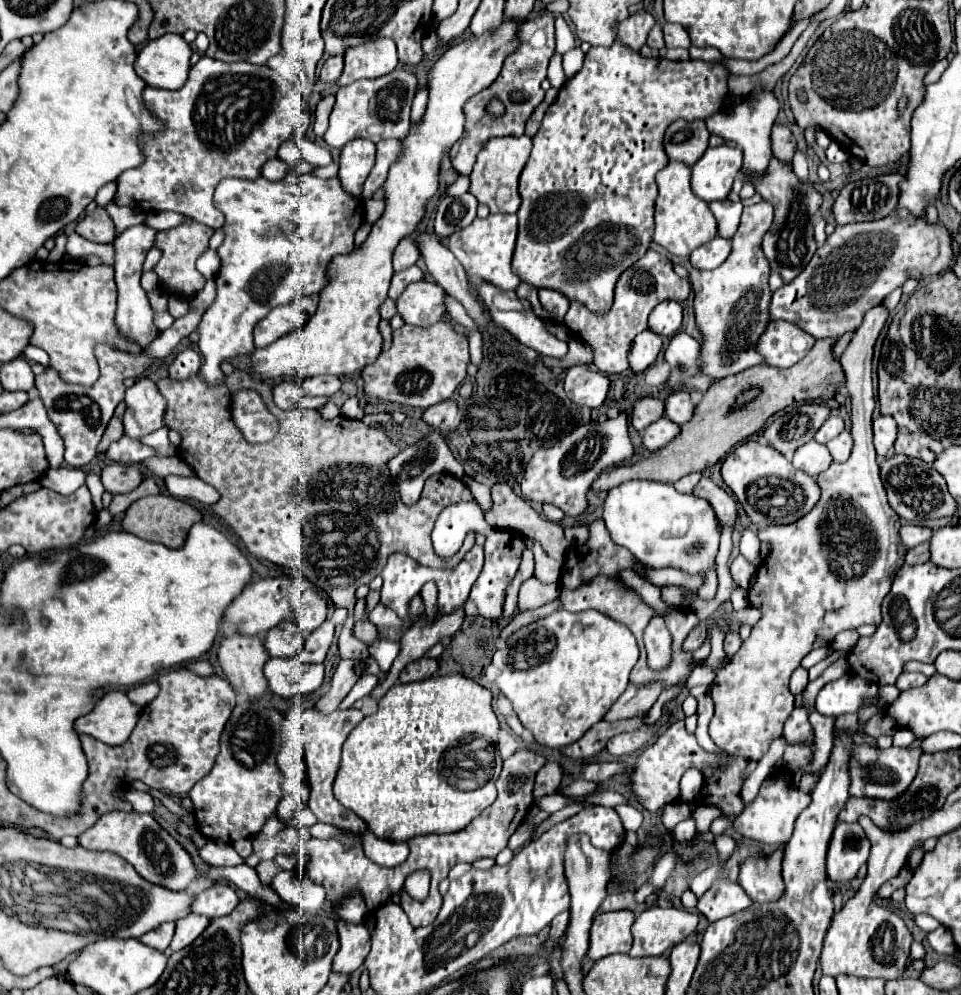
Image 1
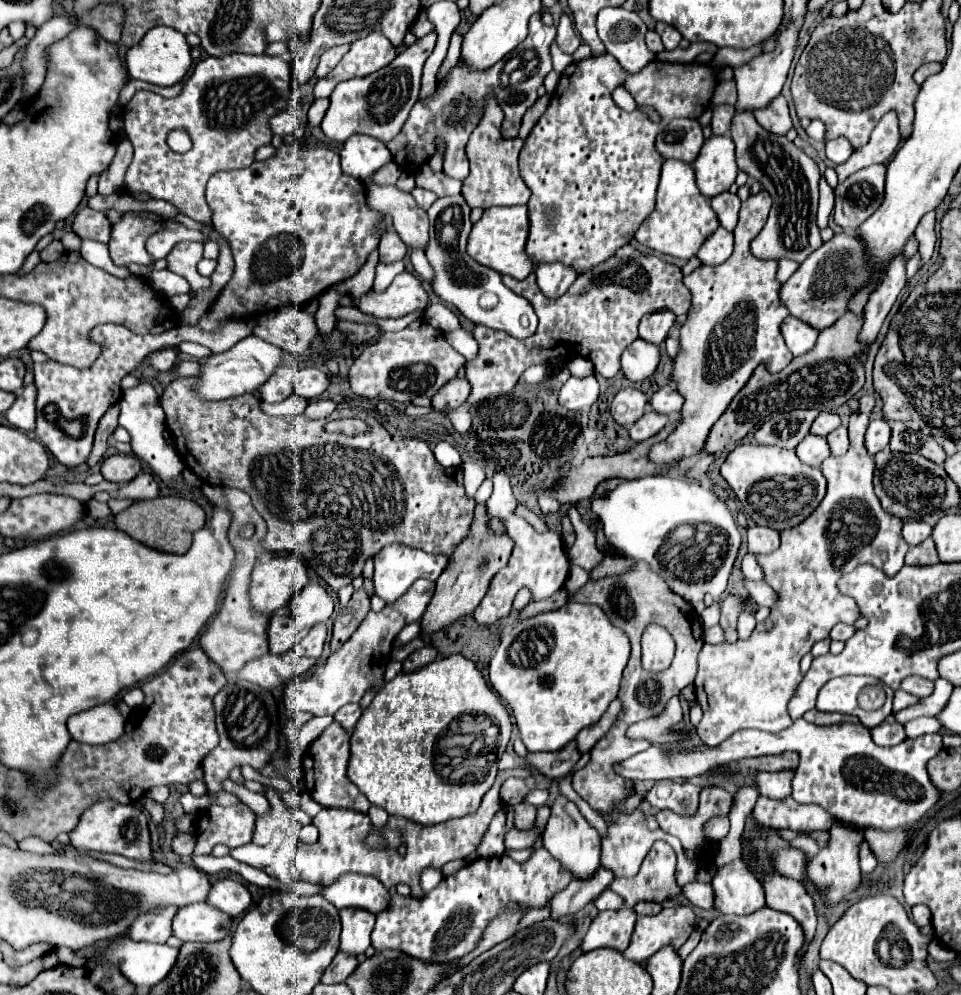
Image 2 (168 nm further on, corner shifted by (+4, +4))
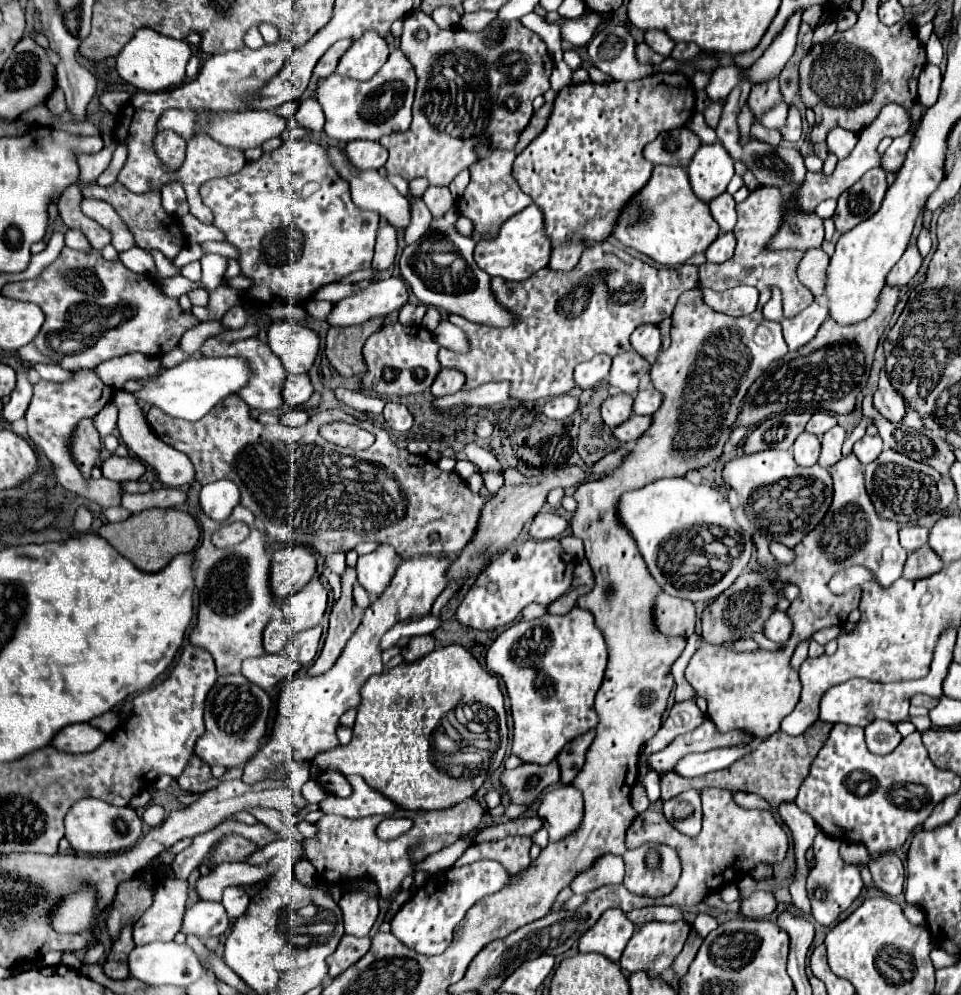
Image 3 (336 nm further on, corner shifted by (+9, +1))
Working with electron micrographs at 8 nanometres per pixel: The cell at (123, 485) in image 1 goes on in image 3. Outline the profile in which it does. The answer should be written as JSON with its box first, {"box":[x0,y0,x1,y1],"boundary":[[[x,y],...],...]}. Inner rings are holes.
{"box":[101,455,145,483],"boundary":[[[111,455],[109,459],[103,461],[101,471],[105,479],[123,483],[123,481],[137,481],[145,473],[145,465],[135,455],[127,455],[127,457]]]}

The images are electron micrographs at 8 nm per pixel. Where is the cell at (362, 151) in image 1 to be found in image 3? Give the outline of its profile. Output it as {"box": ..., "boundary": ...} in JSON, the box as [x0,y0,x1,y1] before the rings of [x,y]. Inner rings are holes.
{"box":[345,141,389,171],"boundary":[[[351,141],[345,147],[345,155],[351,167],[359,167],[359,171],[367,171],[367,169],[383,167],[389,153],[377,141]]]}

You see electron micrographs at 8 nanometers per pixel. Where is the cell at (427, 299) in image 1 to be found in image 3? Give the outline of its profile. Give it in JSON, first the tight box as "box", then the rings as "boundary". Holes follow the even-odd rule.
{"box":[327,277,409,327],"boundary":[[[389,277],[385,281],[369,283],[367,289],[361,289],[355,295],[335,303],[327,321],[329,325],[337,327],[359,325],[373,317],[385,317],[393,311],[399,311],[407,301],[409,293],[405,281],[399,277]]]}

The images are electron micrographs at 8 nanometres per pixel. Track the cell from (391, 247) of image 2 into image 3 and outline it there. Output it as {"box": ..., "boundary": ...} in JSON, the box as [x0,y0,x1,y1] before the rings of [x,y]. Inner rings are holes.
{"box":[373,225,397,271],"boundary":[[[385,225],[377,233],[377,245],[375,245],[375,257],[373,257],[373,267],[377,271],[389,269],[395,261],[397,255],[397,237],[395,229],[391,225]]]}

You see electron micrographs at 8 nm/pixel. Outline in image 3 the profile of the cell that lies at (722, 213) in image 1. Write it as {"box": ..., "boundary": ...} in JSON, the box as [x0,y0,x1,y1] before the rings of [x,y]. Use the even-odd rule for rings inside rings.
{"box":[709,193,737,233],"boundary":[[[721,193],[719,197],[715,197],[709,203],[709,209],[711,209],[711,215],[719,223],[719,227],[721,227],[723,233],[727,233],[727,231],[731,231],[735,227],[735,223],[737,223],[735,199],[729,193]]]}

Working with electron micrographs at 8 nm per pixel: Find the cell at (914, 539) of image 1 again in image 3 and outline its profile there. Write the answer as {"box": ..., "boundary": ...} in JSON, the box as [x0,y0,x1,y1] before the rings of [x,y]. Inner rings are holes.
{"box":[899,527,929,553],"boundary":[[[903,527],[899,531],[899,539],[901,539],[901,545],[911,553],[919,547],[923,547],[927,543],[927,535],[929,535],[929,529],[925,527]]]}

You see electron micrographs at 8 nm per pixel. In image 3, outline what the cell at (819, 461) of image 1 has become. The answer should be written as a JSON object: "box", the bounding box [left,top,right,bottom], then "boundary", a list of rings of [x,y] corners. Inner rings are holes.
{"box":[793,431,821,467],"boundary":[[[803,431],[793,443],[793,457],[803,467],[813,467],[819,459],[819,451],[821,451],[819,437],[811,435],[807,431]]]}

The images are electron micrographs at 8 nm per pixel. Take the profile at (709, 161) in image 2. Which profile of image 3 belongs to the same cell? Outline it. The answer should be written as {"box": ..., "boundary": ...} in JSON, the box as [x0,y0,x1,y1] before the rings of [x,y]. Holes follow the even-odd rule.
{"box":[689,143,733,203],"boundary":[[[721,143],[701,145],[689,169],[689,179],[695,195],[709,203],[721,195],[733,177],[733,159]]]}

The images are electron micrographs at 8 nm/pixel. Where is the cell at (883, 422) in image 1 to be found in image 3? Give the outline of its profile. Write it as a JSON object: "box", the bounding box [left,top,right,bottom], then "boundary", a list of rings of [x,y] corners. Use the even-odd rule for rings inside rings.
{"box":[853,433,883,465],"boundary":[[[867,433],[863,439],[859,439],[859,441],[853,445],[853,451],[855,451],[857,459],[859,459],[863,465],[867,465],[867,463],[871,463],[873,459],[879,457],[879,453],[883,451],[883,441],[881,441],[879,435],[869,435],[869,433]]]}

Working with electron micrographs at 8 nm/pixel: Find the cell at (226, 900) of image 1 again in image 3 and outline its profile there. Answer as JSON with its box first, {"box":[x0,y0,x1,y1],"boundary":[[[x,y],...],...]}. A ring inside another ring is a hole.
{"box":[221,887,249,919],"boundary":[[[227,887],[227,891],[223,891],[221,903],[223,903],[227,915],[231,919],[237,919],[245,913],[245,909],[249,905],[249,895],[241,887]]]}

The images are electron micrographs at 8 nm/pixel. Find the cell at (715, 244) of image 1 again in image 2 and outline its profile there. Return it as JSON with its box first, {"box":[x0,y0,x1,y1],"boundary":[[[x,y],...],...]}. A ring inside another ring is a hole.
{"box":[696,228,734,264],"boundary":[[[718,228],[700,248],[700,252],[696,254],[702,264],[722,264],[726,262],[730,256],[732,256],[732,250],[734,250],[734,236],[732,232],[724,230],[724,228]]]}

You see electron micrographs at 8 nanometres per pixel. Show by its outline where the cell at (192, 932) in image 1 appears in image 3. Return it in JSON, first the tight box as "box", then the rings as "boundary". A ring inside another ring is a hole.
{"box":[181,901,229,939],"boundary":[[[197,901],[191,905],[181,923],[181,933],[183,935],[197,935],[199,939],[213,937],[213,935],[223,935],[229,927],[229,917],[223,909],[221,903],[211,903],[211,901]]]}

